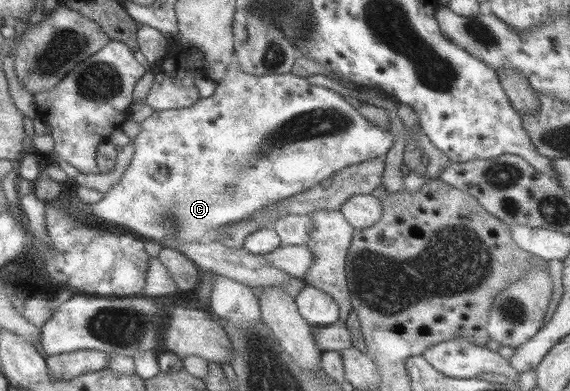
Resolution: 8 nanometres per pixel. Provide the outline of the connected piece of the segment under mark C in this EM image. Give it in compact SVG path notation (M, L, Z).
M233 58L226 63L224 74L216 82L212 95L196 100L187 108L153 111L139 125L140 132L132 141L134 154L121 179L98 202L87 204L86 208L82 208L79 216L82 219L92 216L94 219L102 219L102 221L108 221L108 223L124 225L130 233L143 240L158 241L161 245L174 249L183 243L210 240L207 236L210 235L211 229L235 222L250 215L250 213L254 213L254 211L266 209L274 203L288 199L298 193L306 192L313 185L334 176L338 171L344 170L344 167L385 155L393 145L393 136L390 129L380 130L376 128L374 124L366 121L356 108L348 104L340 94L332 89L310 85L306 78L295 76L291 72L287 74L252 75L242 71L242 68L238 69L237 61Z

